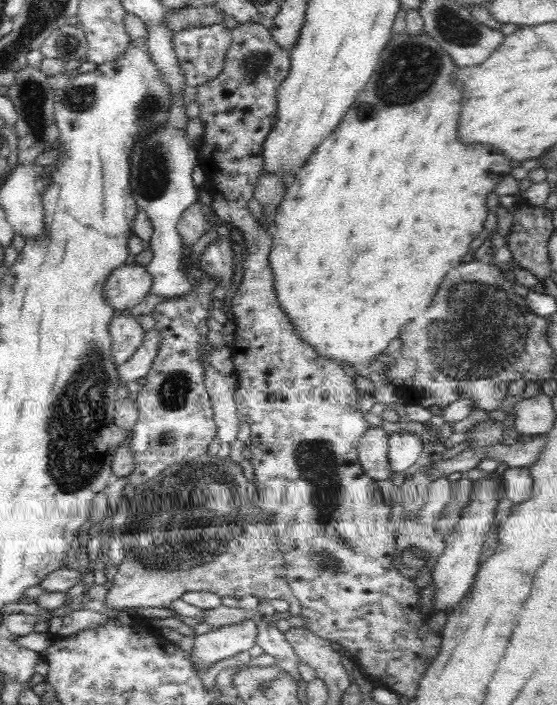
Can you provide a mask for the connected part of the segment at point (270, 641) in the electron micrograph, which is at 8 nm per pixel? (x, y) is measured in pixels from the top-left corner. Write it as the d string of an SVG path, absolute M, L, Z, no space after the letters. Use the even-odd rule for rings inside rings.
M254 611L253 619L257 622L258 636L257 644L262 648L263 653L270 655L274 659L274 666L288 673L296 682L302 679L300 670L300 660L290 643L284 639L283 632L275 626L264 624L263 614Z

